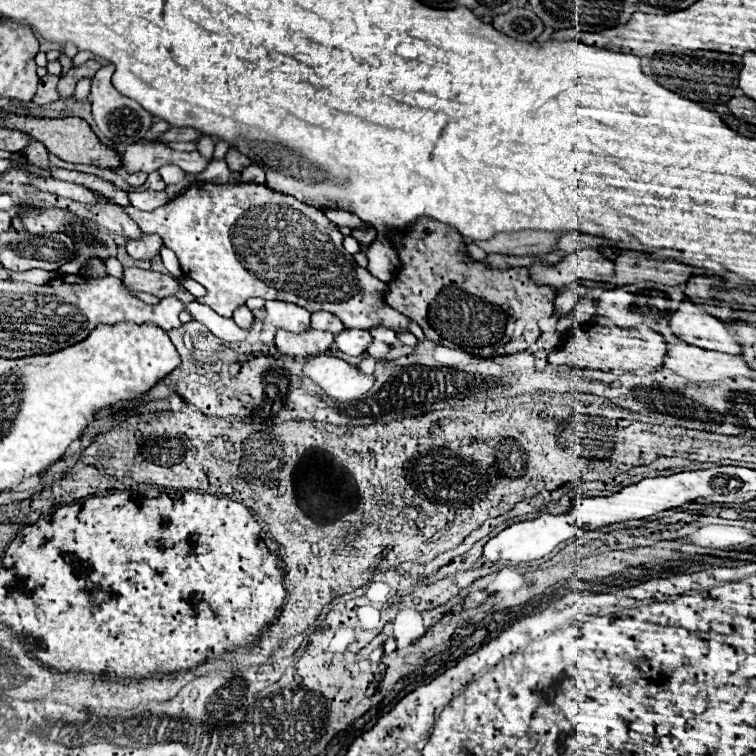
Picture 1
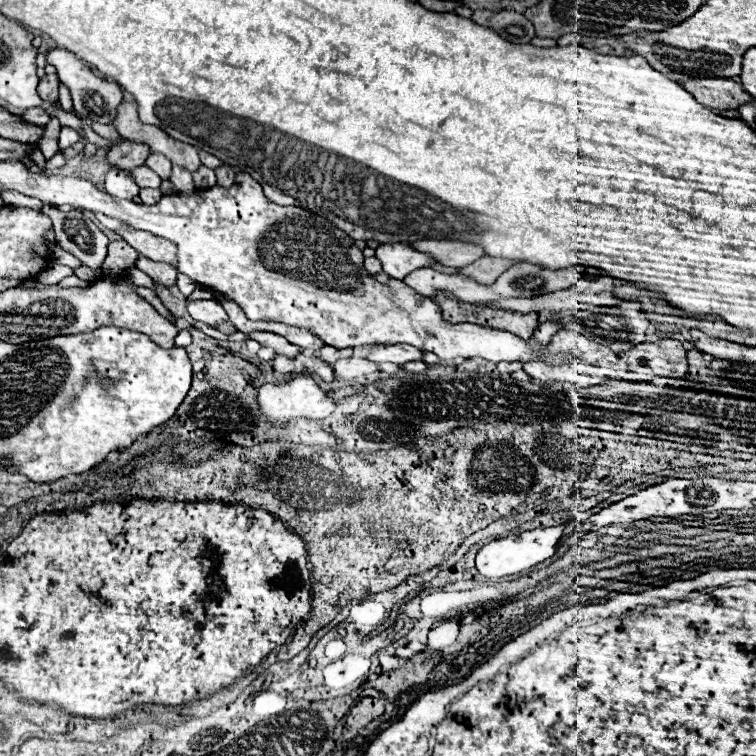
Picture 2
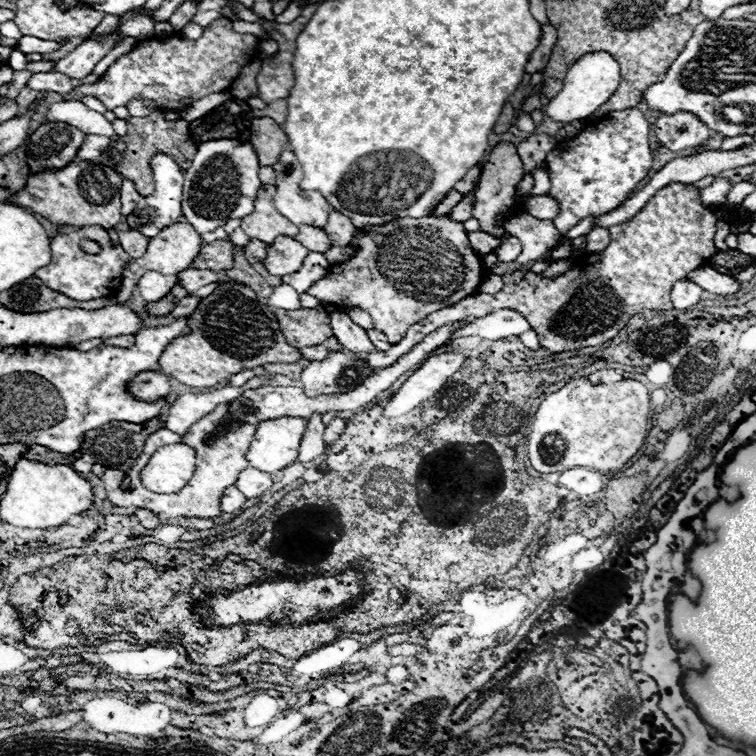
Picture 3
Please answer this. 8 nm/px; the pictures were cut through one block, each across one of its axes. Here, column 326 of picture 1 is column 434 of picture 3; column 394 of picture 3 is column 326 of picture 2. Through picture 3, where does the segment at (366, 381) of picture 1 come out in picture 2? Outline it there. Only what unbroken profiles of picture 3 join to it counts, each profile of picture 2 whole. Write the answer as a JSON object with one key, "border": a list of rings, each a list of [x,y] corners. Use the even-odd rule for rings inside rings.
{"border":[[[296,374],[284,384],[264,384],[258,390],[258,404],[262,408],[262,416],[268,422],[290,422],[294,418],[320,420],[330,416],[336,408],[336,400],[332,398],[332,394],[324,392],[310,374]]]}

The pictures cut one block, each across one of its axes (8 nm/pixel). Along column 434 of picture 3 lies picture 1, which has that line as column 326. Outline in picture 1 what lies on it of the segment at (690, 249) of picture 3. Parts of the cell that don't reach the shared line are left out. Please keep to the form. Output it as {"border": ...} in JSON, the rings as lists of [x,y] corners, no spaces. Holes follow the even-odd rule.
{"border":[[[314,312],[310,326],[314,330],[330,330],[332,334],[338,334],[344,330],[344,324],[338,320],[338,316],[332,316],[330,312]]]}

